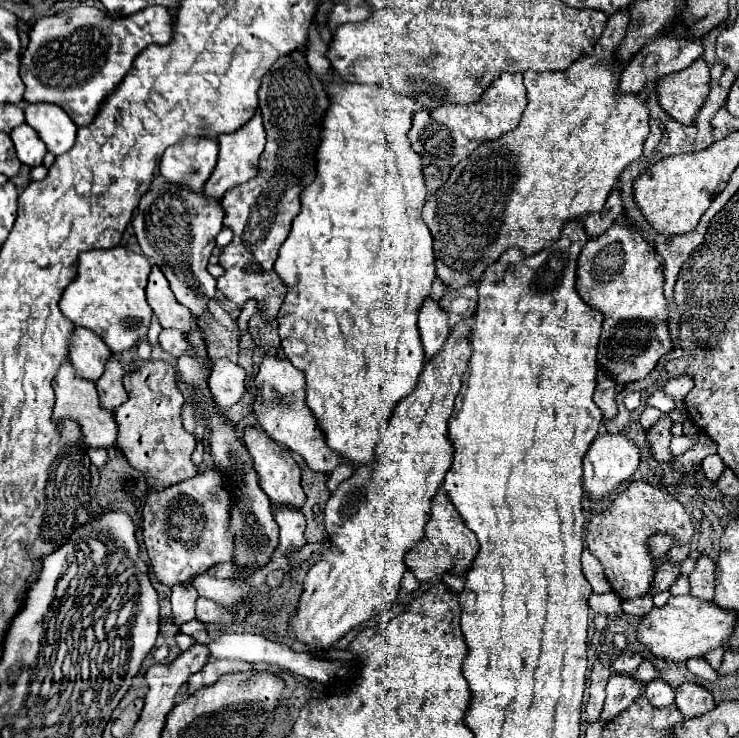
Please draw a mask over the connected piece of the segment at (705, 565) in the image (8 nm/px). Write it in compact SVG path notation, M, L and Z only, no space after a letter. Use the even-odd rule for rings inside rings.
M702 556L696 562L694 572L688 576L690 578L690 594L698 596L702 600L712 600L714 598L714 580L716 580L716 564L712 558Z

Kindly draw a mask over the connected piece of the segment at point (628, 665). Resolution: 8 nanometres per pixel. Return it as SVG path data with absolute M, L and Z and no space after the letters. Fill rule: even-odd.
M624 652L624 654L620 654L614 660L612 666L614 666L614 670L618 674L634 674L636 668L640 666L640 662L642 662L642 654L638 654L638 652Z

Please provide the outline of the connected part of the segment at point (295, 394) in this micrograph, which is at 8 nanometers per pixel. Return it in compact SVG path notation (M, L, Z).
M268 352L268 354L264 354L264 358L260 362L260 370L258 370L258 376L254 378L254 384L256 384L256 398L254 398L252 408L254 408L258 426L274 442L282 444L288 450L298 452L310 464L312 470L332 472L334 466L338 466L342 462L342 458L338 458L338 454L334 454L326 446L322 432L316 428L312 410L304 402L304 392L306 392L304 372L294 368L288 358Z

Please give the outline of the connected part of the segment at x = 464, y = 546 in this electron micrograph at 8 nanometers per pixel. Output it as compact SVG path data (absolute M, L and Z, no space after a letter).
M440 490L432 500L432 518L426 524L424 538L420 540L420 544L410 548L410 552L406 552L406 566L414 572L414 576L420 582L430 580L434 576L442 576L446 572L462 574L470 568L478 548L480 548L480 544L478 544L474 532L470 528L466 528L458 510L454 508L454 504L450 504L450 496L446 496L446 492Z

